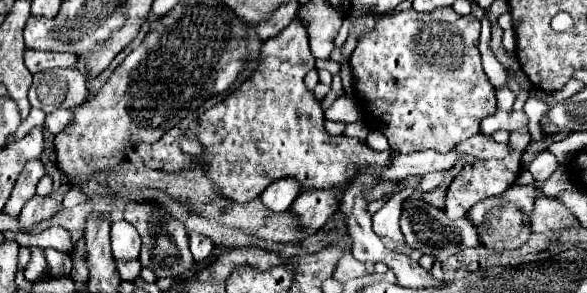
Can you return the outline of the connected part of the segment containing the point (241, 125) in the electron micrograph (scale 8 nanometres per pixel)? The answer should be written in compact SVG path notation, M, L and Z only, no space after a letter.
M295 16L293 22L289 24L289 28L281 30L277 36L269 38L269 40L261 46L261 52L263 52L263 58L261 58L261 62L259 62L259 68L253 72L251 80L249 80L249 82L243 82L239 90L231 92L223 102L219 102L217 106L213 106L213 108L207 110L205 114L201 114L201 116L199 116L195 122L191 122L191 126L189 126L189 130L193 130L193 132L197 134L199 142L201 142L203 148L205 148L203 154L201 154L203 162L207 164L207 166L205 166L205 172L209 174L209 178L213 180L213 184L221 190L221 194L227 196L227 198L231 198L231 200L237 200L237 202L251 202L251 200L255 200L273 180L279 180L279 178L285 178L285 176L293 176L293 178L301 180L303 190L305 190L305 188L333 188L333 186L341 186L341 190L343 190L343 186L345 186L357 172L369 172L369 174L377 176L377 180L379 180L379 184L377 184L373 190L367 190L367 192L365 192L365 198L367 198L367 200L377 200L377 198L381 198L383 194L391 192L391 190L397 186L397 182L385 182L385 180L379 178L379 170L389 162L391 152L375 152L375 150L371 150L371 148L365 146L365 144L357 144L357 140L351 140L351 138L345 138L345 136L329 136L329 134L325 132L325 128L323 128L323 120L325 120L325 118L323 118L321 104L315 100L313 92L309 92L309 90L305 88L305 84L303 84L305 74L307 74L309 70L315 68L315 58L313 58L313 54L311 54L311 50L309 50L309 34L307 34L307 30L305 30L305 22L303 22L299 16Z

